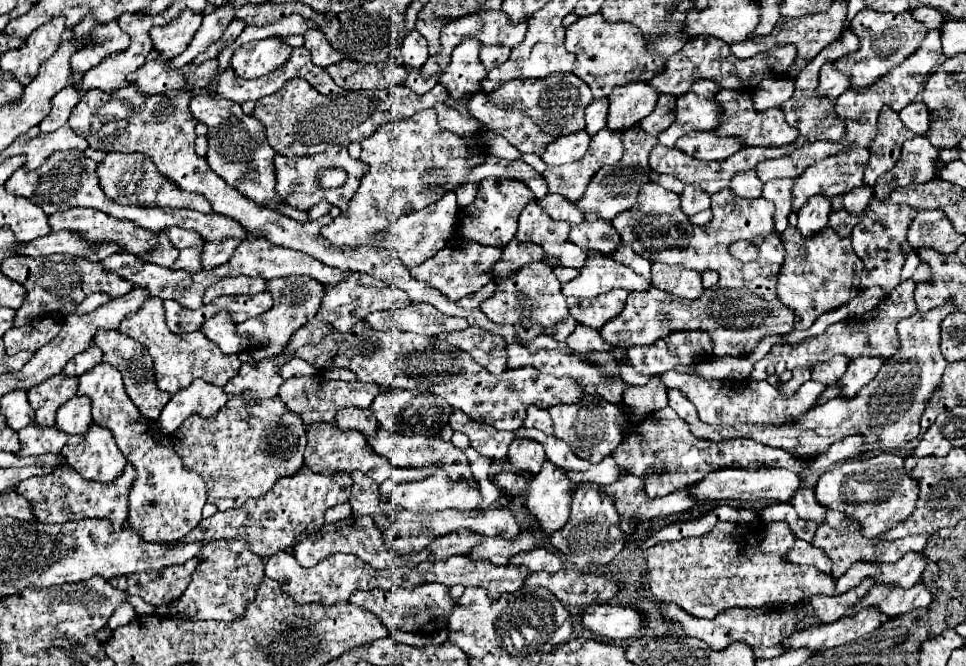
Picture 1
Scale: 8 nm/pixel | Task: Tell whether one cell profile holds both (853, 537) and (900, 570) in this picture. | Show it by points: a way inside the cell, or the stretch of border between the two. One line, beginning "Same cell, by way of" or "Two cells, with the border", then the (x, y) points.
Two cells, with the border (836, 580), (842, 577), (851, 568), (851, 565), (857, 561), (888, 563), (898, 561), (903, 555), (910, 552), (923, 552)

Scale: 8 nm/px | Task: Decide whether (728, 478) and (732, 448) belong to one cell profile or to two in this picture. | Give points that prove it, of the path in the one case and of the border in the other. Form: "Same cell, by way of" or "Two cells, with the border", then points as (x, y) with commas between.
Two cells, with the border (692, 486), (698, 483), (698, 481), (705, 479), (710, 472), (722, 468), (779, 466), (799, 472)

